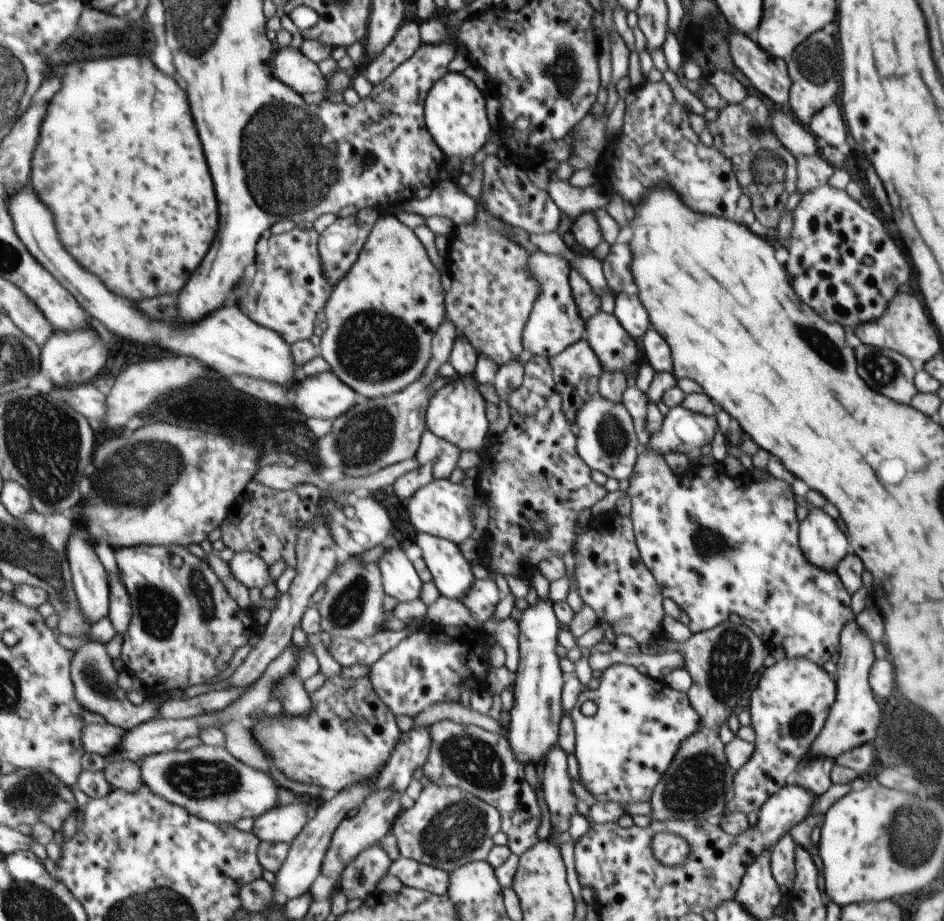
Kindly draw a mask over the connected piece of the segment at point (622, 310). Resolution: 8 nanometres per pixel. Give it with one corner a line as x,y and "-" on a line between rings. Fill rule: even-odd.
619,293
614,295
614,309
612,312
631,338
637,340
651,326
646,310
637,296

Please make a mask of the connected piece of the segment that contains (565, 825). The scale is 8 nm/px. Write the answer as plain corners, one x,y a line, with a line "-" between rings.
557,746
551,747
544,760
540,790
543,802
549,812
550,828
565,832
569,828
569,818
577,814
577,799
571,793
570,777
565,764
566,754

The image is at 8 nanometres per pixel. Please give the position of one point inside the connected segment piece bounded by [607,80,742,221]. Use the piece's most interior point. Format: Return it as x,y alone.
656,144

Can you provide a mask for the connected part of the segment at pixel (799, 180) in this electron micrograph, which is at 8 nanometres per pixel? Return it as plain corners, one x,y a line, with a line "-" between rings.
818,153
811,156
798,156
795,160
795,184
801,195
825,185
830,174
834,171
834,168
825,159
822,159

